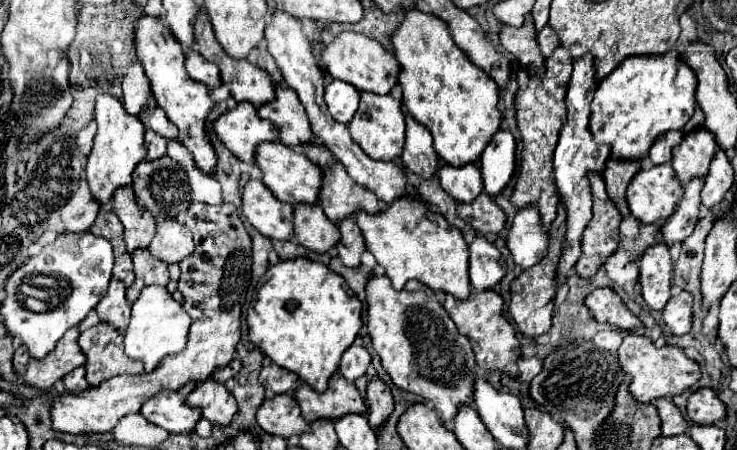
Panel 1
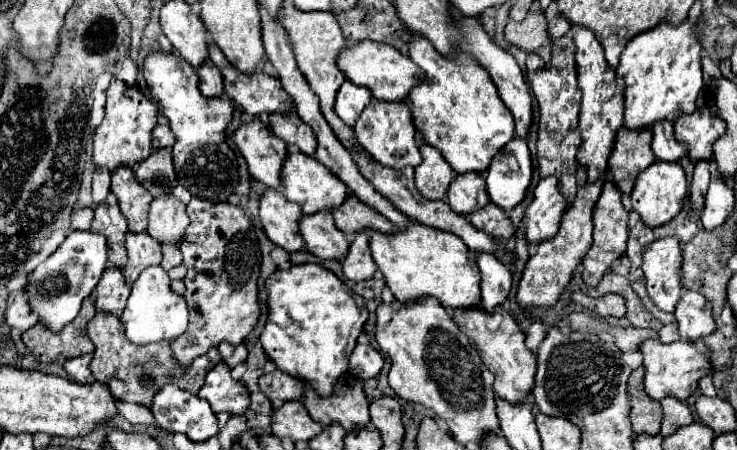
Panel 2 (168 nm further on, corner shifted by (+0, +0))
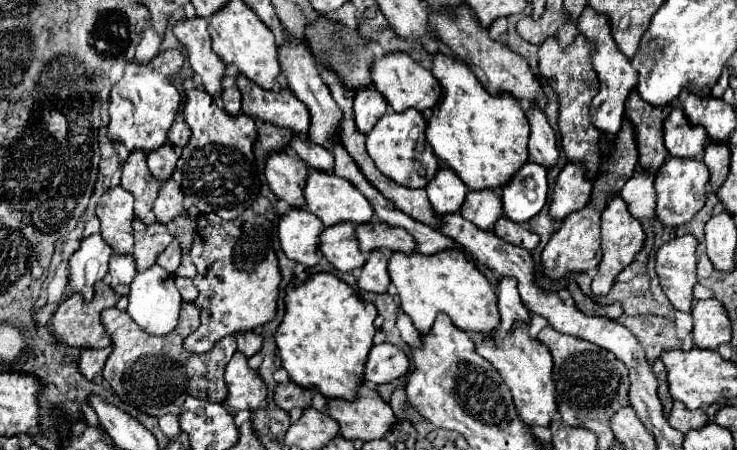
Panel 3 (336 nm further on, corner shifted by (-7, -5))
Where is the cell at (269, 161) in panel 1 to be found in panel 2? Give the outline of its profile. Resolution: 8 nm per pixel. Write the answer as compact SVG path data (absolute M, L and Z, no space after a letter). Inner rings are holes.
M288 152L286 154L282 170L280 170L280 180L282 180L284 196L290 202L300 204L304 214L314 214L314 212L320 212L320 210L330 210L334 206L340 206L348 196L348 188L340 178L336 178L316 158L300 154L300 152Z

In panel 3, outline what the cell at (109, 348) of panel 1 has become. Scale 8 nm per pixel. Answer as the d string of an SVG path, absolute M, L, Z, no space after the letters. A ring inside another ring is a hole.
M183 303L179 315L179 327L171 331L171 335L147 335L129 315L117 307L105 309L101 313L101 321L111 335L113 351L105 363L103 377L111 385L111 389L119 395L119 399L147 415L163 417L167 413L179 415L185 399L197 397L213 403L223 403L227 397L227 387L223 381L223 371L237 351L235 337L229 335L215 343L207 355L191 355L191 351L183 351L183 339L193 333L199 325L201 307L195 303Z

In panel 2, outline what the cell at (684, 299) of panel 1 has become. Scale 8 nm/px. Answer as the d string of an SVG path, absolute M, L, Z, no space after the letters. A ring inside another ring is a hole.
M688 290L676 304L674 318L682 338L708 336L716 328L708 302L700 292L692 292L692 290Z

